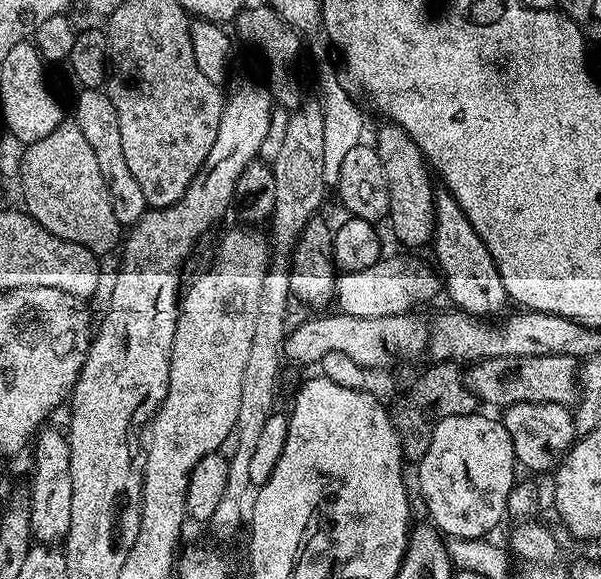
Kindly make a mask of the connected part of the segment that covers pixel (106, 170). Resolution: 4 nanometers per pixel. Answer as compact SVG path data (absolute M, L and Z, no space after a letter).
M102 88L78 90L79 98L75 101L73 120L81 127L81 135L93 147L93 155L97 155L97 163L101 167L101 175L105 179L105 187L109 191L109 199L113 203L113 215L117 215L117 223L121 227L130 227L147 214L148 204L137 179L133 179L133 171L129 171L129 163L125 163L125 155L121 148L121 127L117 123L117 111Z

